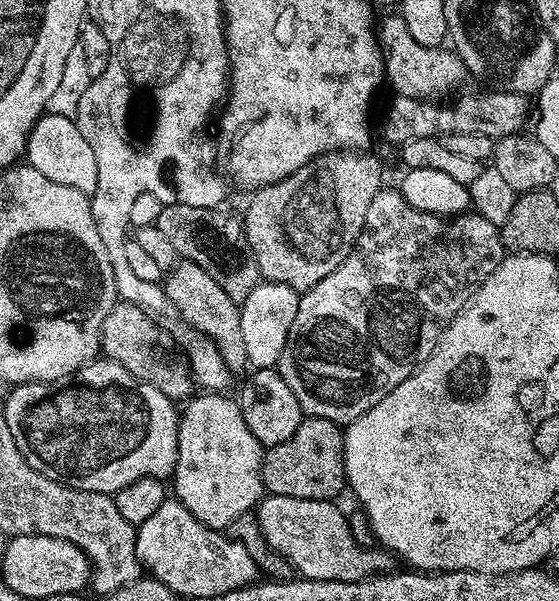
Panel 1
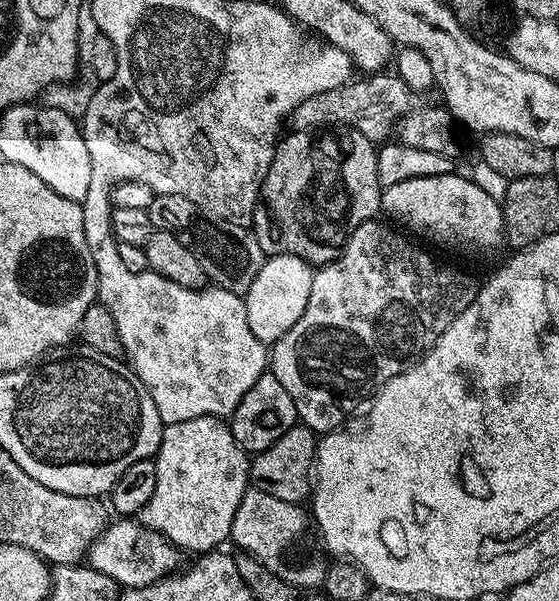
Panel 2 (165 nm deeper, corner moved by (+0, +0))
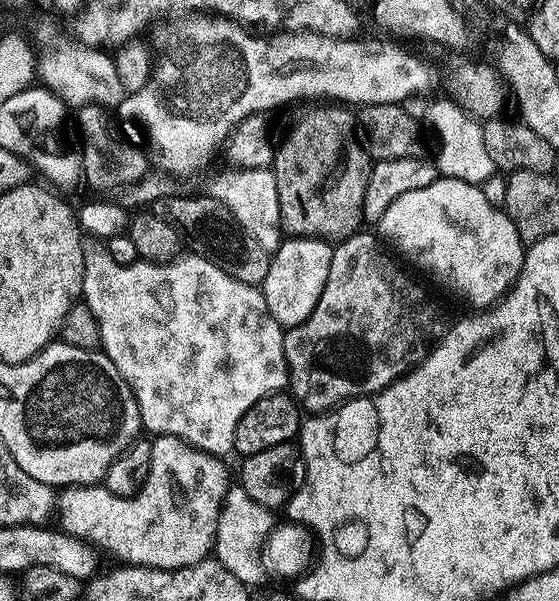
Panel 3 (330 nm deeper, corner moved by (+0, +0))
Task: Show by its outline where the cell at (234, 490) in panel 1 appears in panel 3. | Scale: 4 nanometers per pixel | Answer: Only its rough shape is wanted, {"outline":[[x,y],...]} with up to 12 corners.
{"outline":[[156,436],[125,498],[65,487],[59,527],[128,566],[209,559],[224,463]]}

